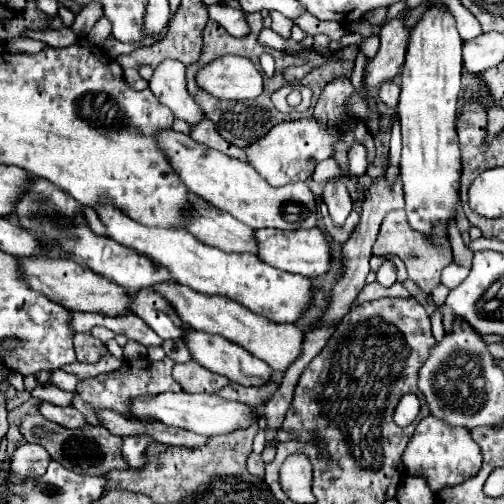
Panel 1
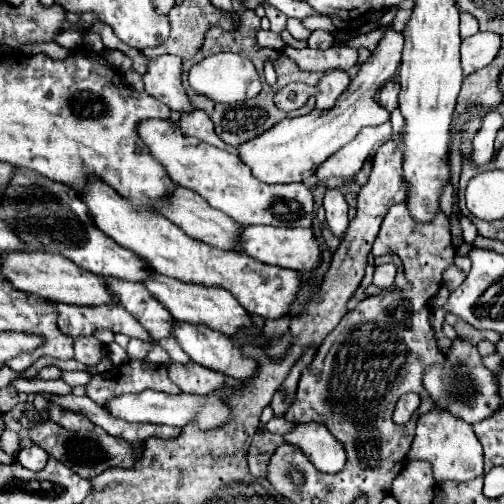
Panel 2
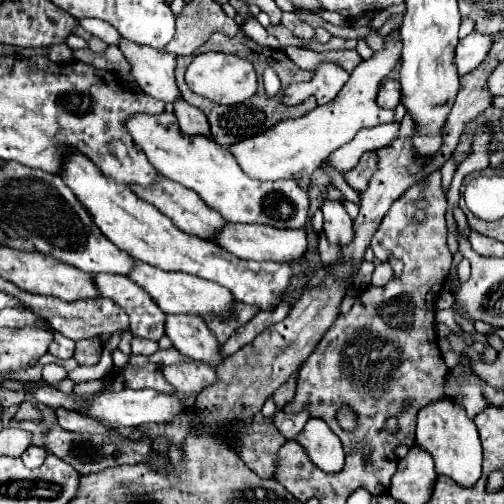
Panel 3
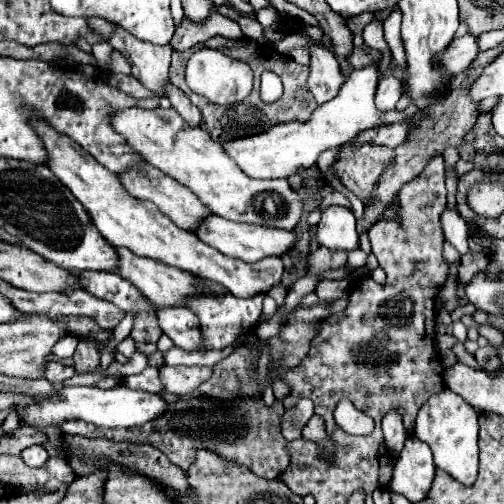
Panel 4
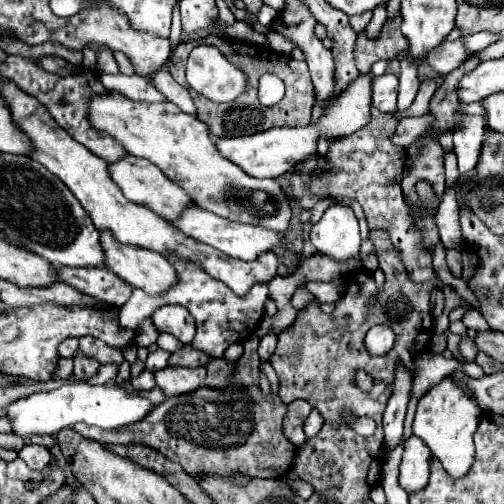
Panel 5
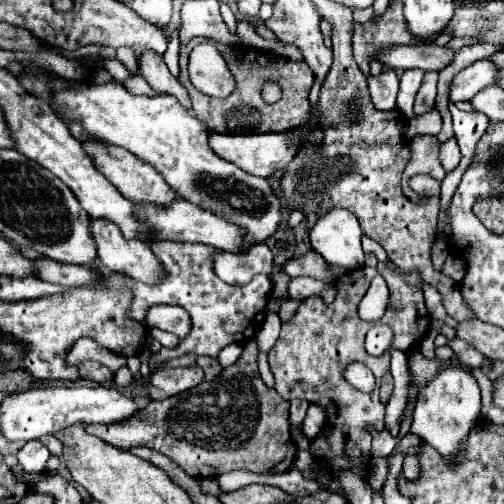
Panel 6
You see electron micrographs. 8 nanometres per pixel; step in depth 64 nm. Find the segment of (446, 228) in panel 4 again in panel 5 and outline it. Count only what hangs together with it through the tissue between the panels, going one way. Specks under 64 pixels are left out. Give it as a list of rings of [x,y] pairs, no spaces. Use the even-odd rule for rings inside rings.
[[[458,182],[452,188],[444,190],[444,196],[442,196],[438,212],[436,212],[436,226],[438,226],[440,240],[444,246],[462,250],[462,244],[460,244],[462,236],[460,236],[460,224],[458,224],[458,212],[456,212],[456,208],[458,208],[456,186],[458,186]]]

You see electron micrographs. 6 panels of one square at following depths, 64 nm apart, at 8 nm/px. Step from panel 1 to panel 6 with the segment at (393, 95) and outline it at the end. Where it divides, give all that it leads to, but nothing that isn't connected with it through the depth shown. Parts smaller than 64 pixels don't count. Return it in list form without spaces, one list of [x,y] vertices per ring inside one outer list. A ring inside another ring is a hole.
[[[384,70],[378,76],[368,76],[368,88],[370,88],[370,98],[378,110],[396,108],[398,76],[394,70]]]

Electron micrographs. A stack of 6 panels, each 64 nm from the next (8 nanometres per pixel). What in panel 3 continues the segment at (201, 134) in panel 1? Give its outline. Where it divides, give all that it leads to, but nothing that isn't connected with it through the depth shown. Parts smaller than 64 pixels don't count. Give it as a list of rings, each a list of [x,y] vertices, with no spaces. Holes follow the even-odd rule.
[[[184,98],[174,102],[174,114],[184,134],[208,134],[208,120],[202,110],[188,104]]]

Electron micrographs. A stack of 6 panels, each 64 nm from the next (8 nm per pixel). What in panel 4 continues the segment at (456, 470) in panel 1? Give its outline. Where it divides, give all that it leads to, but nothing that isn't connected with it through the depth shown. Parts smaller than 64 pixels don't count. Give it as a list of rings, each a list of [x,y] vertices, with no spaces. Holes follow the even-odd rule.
[[[444,386],[440,392],[434,392],[418,410],[414,436],[426,442],[434,454],[434,464],[448,472],[462,484],[472,484],[476,480],[478,466],[478,418],[480,412],[470,406],[460,394]]]

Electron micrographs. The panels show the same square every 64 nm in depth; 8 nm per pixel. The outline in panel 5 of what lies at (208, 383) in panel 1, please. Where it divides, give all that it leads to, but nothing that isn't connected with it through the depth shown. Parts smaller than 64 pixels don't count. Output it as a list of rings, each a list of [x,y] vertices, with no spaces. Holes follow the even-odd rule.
[[[166,366],[162,370],[156,370],[156,386],[166,396],[178,396],[192,392],[204,384],[206,370],[200,368],[180,368],[180,366]]]

